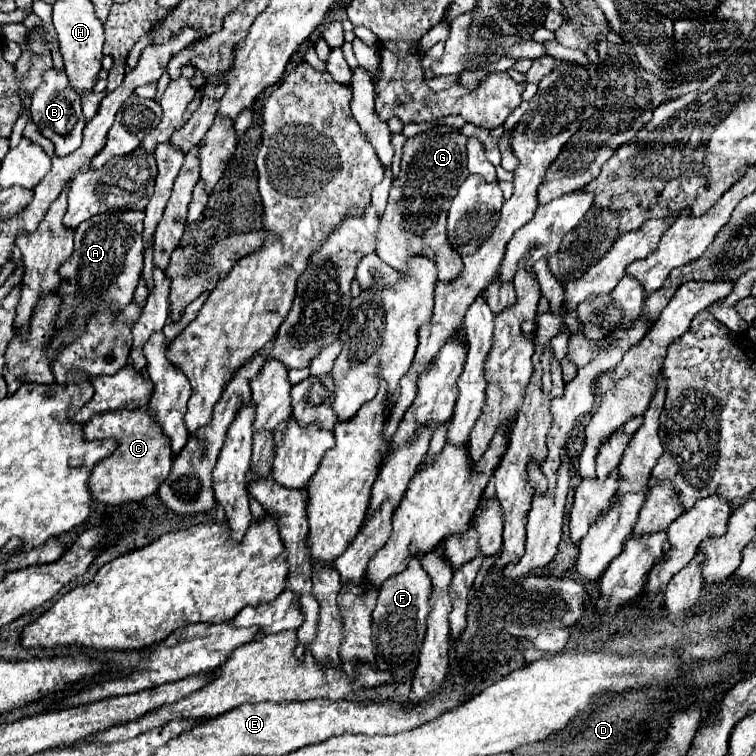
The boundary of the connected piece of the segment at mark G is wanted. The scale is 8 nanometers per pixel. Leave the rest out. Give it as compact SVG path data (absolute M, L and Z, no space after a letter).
M450 116L440 124L444 126L428 128L426 132L410 138L404 146L402 170L396 186L414 188L414 192L390 190L390 202L386 204L384 216L380 220L380 230L376 234L376 254L402 274L410 270L408 260L412 256L424 256L436 264L438 282L452 282L458 278L464 264L458 252L450 250L450 244L446 240L446 212L456 188L468 178L466 136L460 130L454 130L462 128L466 122L458 116Z

